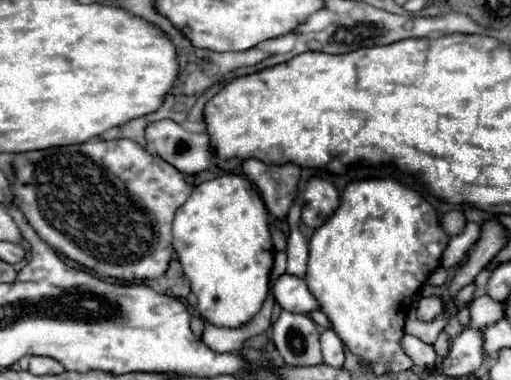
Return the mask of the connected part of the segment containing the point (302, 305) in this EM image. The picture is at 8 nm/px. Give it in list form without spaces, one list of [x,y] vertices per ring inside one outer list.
[[[282,274],[282,276],[278,276],[274,280],[272,290],[274,290],[276,302],[284,310],[288,310],[288,312],[310,314],[314,310],[320,310],[320,304],[312,296],[312,292],[308,290],[304,278],[296,278],[296,276],[290,276],[290,274]]]

